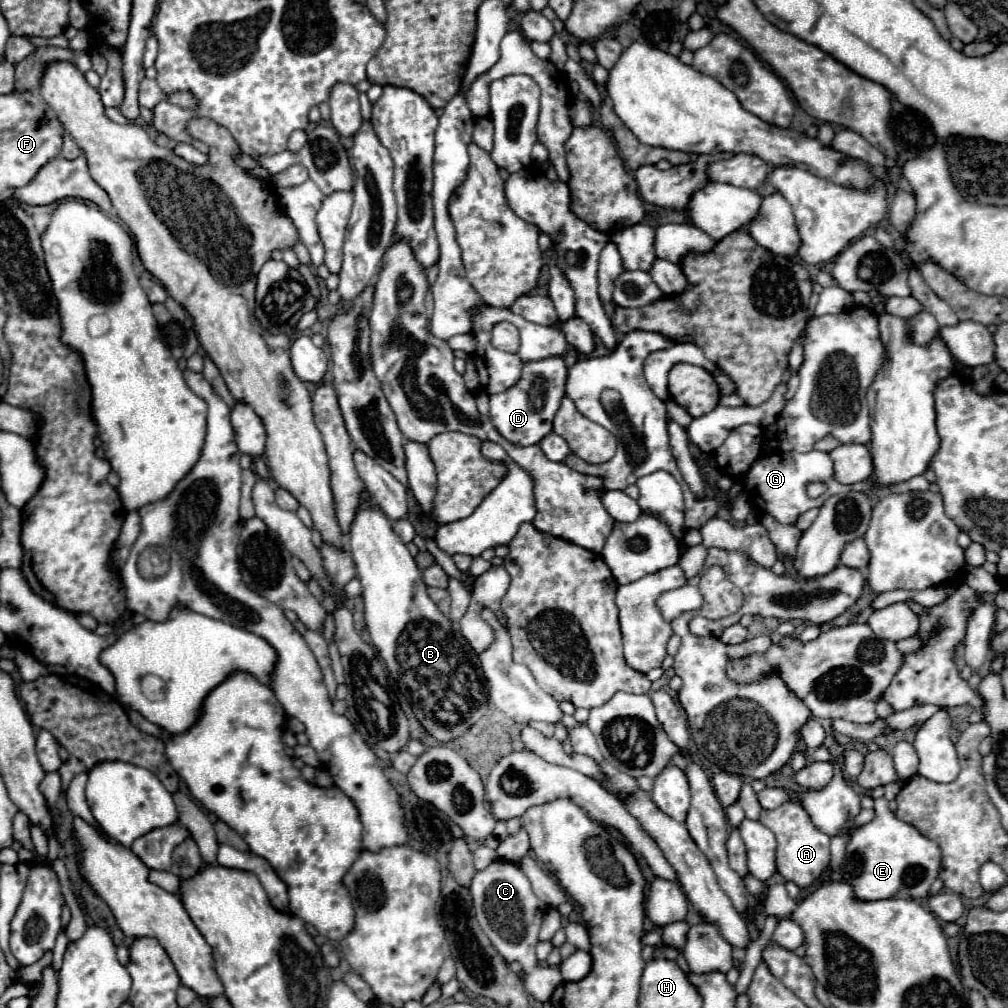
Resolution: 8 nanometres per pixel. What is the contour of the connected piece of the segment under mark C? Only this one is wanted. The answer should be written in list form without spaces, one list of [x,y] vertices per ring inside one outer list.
[[[495,860],[485,870],[475,874],[469,892],[473,898],[475,918],[481,924],[483,932],[489,936],[493,946],[501,952],[501,956],[505,956],[509,964],[519,962],[523,966],[525,990],[535,1000],[547,1002],[553,994],[553,988],[557,988],[557,984],[561,984],[563,980],[557,968],[541,966],[535,956],[535,946],[539,942],[537,934],[545,916],[545,902],[533,894],[527,876],[519,870],[517,864],[507,860]]]

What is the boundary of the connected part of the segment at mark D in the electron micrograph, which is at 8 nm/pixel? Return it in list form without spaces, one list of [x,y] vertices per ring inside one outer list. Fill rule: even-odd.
[[[549,356],[537,362],[525,362],[519,380],[511,388],[489,396],[489,414],[493,426],[499,430],[499,434],[503,434],[517,446],[539,444],[541,438],[551,432],[553,416],[565,396],[565,382],[567,364],[563,356]]]

